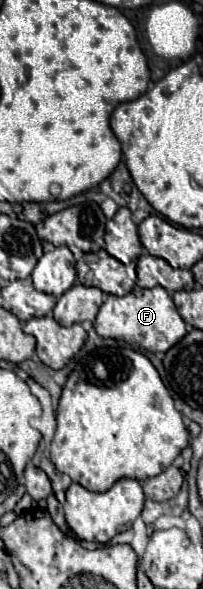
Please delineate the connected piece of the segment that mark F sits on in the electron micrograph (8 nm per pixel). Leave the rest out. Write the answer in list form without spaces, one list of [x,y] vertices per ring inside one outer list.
[[[160,285],[152,289],[134,287],[124,297],[108,295],[108,299],[100,307],[100,313],[94,321],[94,329],[102,337],[126,341],[130,345],[142,347],[152,353],[166,353],[172,345],[176,345],[176,341],[180,341],[186,335],[186,323],[182,321],[168,291]]]

